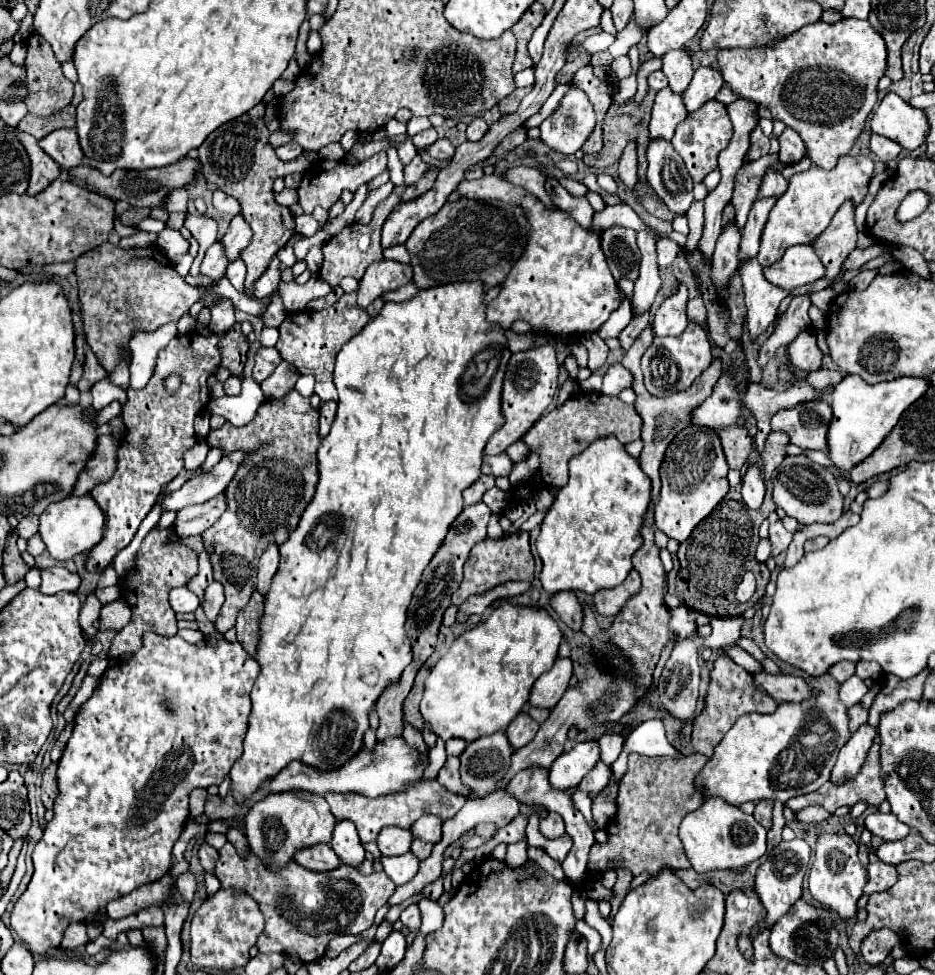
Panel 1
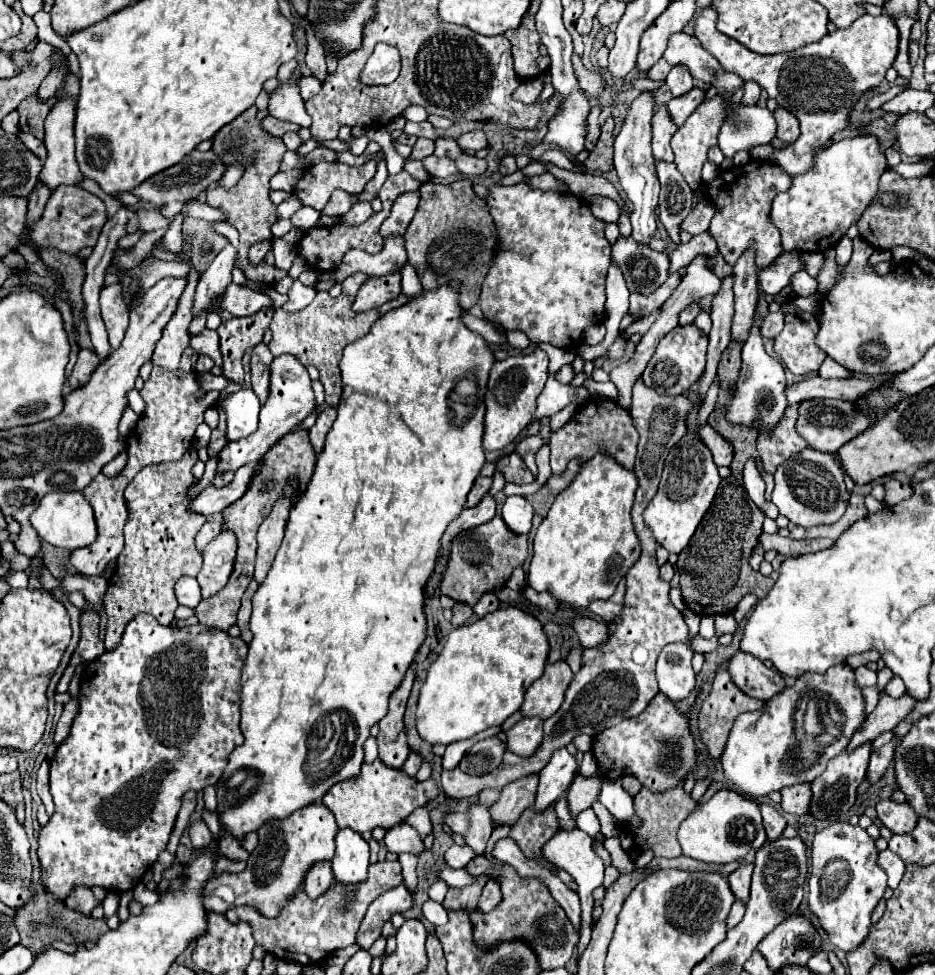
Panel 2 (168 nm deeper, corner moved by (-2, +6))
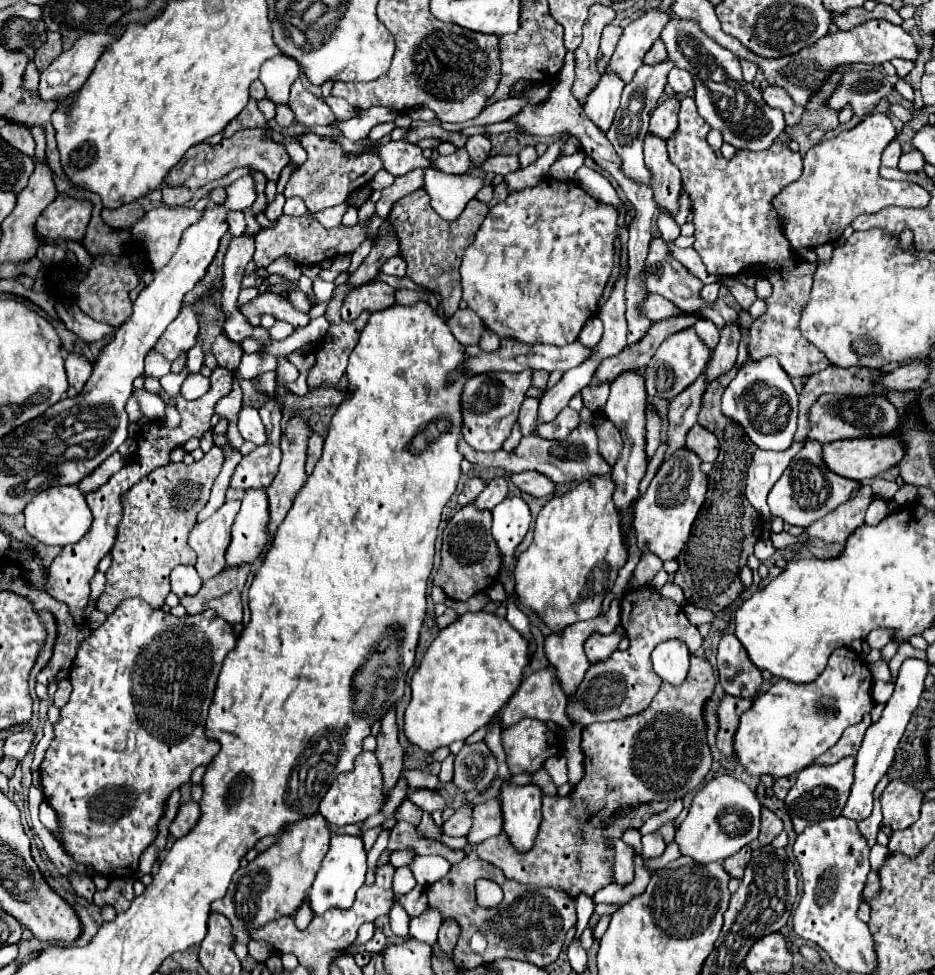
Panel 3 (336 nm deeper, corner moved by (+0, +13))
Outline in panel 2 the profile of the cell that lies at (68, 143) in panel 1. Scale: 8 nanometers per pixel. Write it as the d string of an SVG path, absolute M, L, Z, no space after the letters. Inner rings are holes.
M17 132L17 136L19 136L19 140L23 140L23 144L25 144L35 156L39 156L41 160L47 158L47 150L43 148L43 142L41 142L41 140L37 140L35 136L25 134L25 132Z

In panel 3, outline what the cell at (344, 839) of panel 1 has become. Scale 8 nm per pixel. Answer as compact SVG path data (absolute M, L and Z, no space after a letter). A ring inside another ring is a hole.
M333 835L329 853L323 859L323 865L309 889L309 903L313 913L319 915L333 907L349 909L355 901L357 889L365 883L365 873L367 873L367 851L363 847L363 839L355 835Z

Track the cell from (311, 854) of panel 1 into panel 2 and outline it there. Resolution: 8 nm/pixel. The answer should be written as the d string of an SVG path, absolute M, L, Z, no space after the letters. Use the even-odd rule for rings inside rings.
M319 862L315 864L307 876L305 876L305 890L307 896L311 896L311 900L319 898L327 888L331 888L333 882L333 874L331 874L331 864L329 862Z

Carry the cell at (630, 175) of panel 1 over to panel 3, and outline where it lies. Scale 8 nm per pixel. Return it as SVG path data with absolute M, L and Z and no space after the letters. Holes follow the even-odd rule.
M677 17L665 25L661 31L661 41L667 47L669 59L693 75L699 115L711 125L711 129L721 131L725 143L751 151L763 151L773 145L773 139L785 129L783 113L765 105L761 91L743 81L741 63L731 51L709 39L693 21Z

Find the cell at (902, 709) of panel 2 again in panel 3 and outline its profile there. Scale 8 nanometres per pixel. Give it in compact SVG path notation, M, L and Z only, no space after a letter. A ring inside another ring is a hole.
M865 713L863 721L845 729L841 741L837 745L833 745L833 749L829 749L829 753L823 753L815 763L837 763L843 757L857 755L857 749L861 747L861 741L863 741L863 735L869 727L871 727L871 713Z

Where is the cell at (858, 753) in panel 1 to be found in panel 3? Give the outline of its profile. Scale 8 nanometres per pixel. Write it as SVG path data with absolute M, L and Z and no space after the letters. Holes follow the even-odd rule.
M845 757L835 765L817 765L817 763L809 765L797 775L797 783L791 787L789 795L785 797L785 805L789 809L797 833L801 833L805 827L817 821L825 821L841 815L847 797L851 793L853 769L855 769L855 757Z

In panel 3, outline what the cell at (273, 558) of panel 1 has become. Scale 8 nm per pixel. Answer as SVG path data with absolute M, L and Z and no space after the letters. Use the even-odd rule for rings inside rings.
M301 417L291 419L291 423L287 425L287 429L283 431L283 437L281 437L283 461L281 461L281 465L279 465L279 473L277 473L277 477L275 477L273 483L265 489L265 491L267 491L267 497L269 497L269 525L267 525L267 531L269 531L269 543L273 541L273 537L275 537L277 529L279 529L279 525L283 523L287 511L291 509L295 495L297 495L299 489L307 483L307 473L305 473L307 433L309 433L309 427L303 423Z

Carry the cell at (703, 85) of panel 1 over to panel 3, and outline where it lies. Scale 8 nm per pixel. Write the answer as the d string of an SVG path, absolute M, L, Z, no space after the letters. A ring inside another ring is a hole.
M673 95L665 99L653 113L651 113L651 125L649 133L659 135L663 139L673 137L677 131L677 113L679 113L679 97Z

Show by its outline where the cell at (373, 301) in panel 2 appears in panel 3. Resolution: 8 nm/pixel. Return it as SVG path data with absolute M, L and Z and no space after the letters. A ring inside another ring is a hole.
M371 281L365 285L359 285L349 291L349 295L343 301L341 317L345 321L353 321L359 317L361 311L379 311L395 305L395 289L389 287L383 281Z

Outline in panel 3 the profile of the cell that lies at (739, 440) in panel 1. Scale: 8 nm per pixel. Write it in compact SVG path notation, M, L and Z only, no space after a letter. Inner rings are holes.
M695 423L693 429L689 429L685 447L693 449L707 463L715 463L715 459L719 455L719 439L715 437L715 433L701 427L699 423Z

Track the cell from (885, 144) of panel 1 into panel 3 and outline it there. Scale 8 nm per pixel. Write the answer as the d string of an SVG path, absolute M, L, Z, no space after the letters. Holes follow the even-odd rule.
M893 139L893 141L885 147L885 151L883 151L881 165L885 165L885 167L897 167L899 157L901 157L901 145L899 145L897 139Z

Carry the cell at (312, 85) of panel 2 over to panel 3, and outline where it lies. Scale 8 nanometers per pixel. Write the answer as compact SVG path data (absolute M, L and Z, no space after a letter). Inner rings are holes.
M299 79L291 87L289 107L295 113L295 121L303 125L329 125L337 120L325 101L306 90Z

